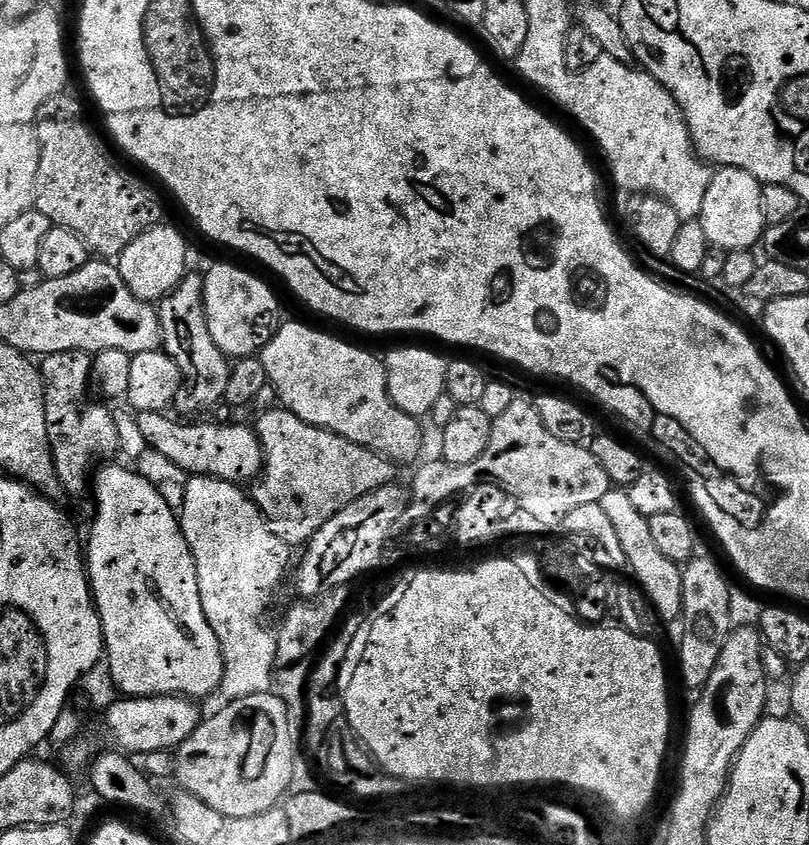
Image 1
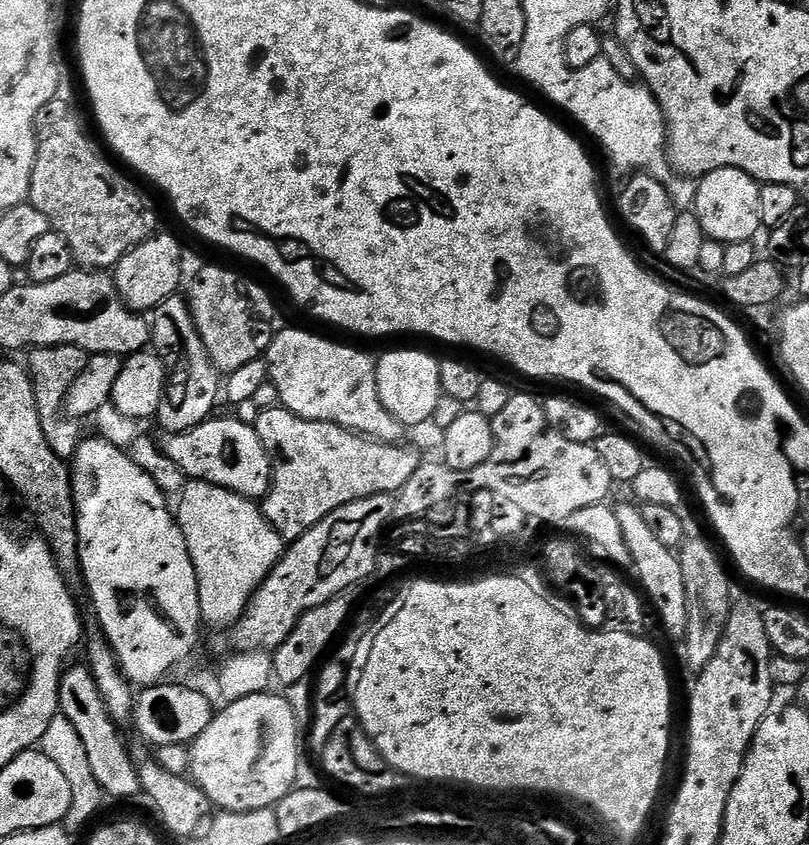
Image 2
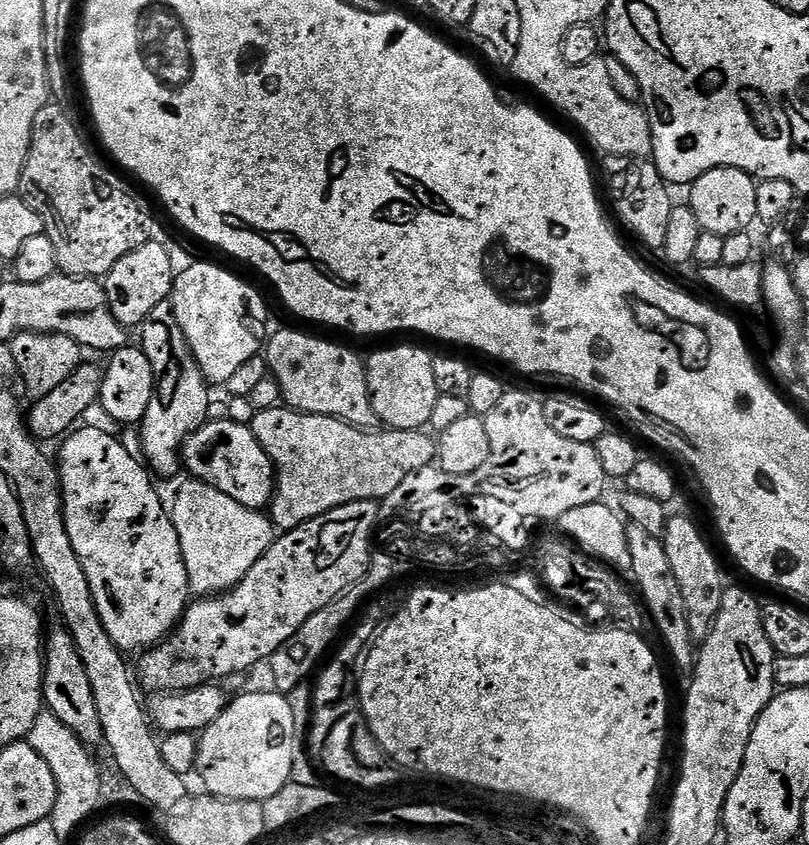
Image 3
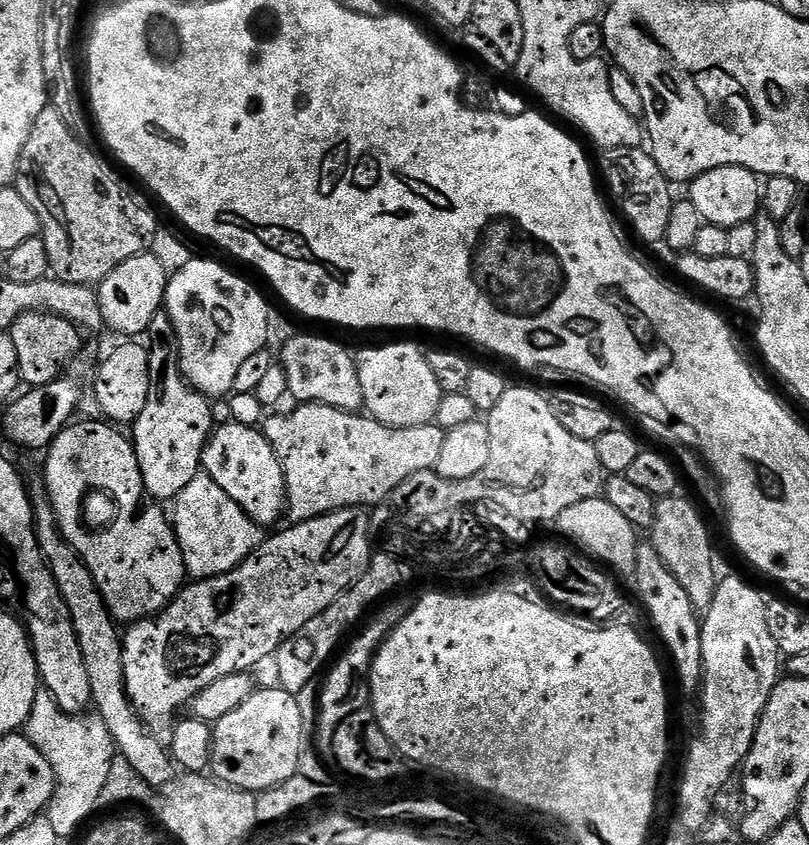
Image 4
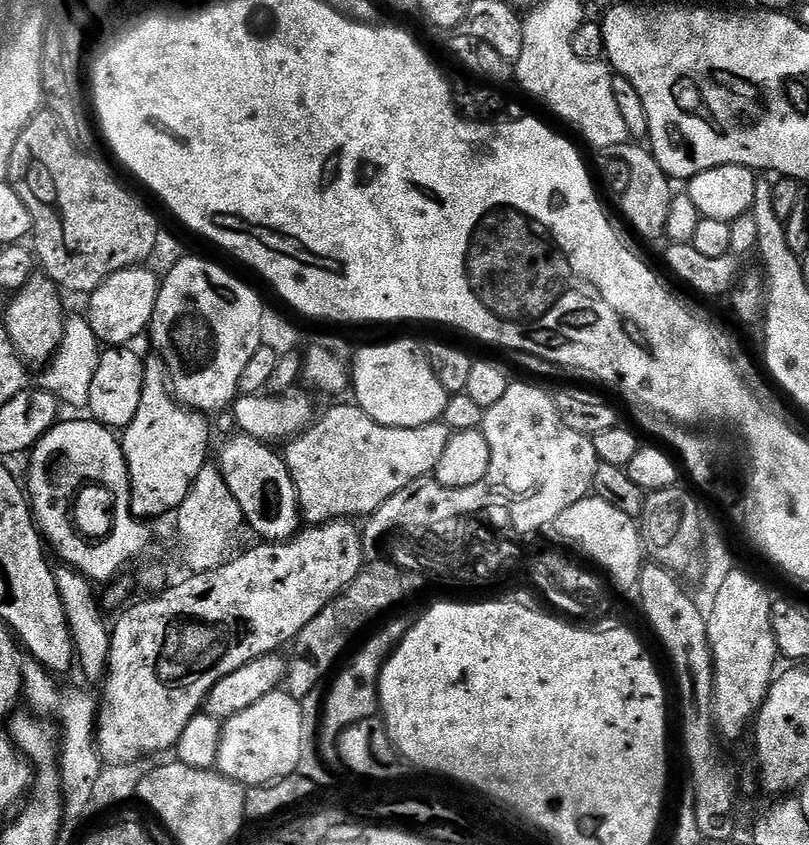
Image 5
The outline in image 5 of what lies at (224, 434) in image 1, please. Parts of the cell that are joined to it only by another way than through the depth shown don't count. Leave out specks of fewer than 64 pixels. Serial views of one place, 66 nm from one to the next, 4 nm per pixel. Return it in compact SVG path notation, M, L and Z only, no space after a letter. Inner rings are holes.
M236 434L233 440L228 440L220 448L220 461L218 467L230 494L234 494L234 502L244 515L244 523L249 529L252 528L260 535L259 539L264 542L283 542L292 539L302 528L300 503L294 482L290 478L290 470L286 466L283 455L275 447L254 437Z

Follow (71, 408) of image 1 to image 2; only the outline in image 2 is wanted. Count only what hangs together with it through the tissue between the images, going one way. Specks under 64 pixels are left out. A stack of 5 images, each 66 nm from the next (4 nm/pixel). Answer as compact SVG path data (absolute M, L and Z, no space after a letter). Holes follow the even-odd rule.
M59 344L31 349L27 356L26 367L28 375L32 377L34 398L40 411L46 442L50 442L50 450L54 450L54 454L58 454L65 462L71 461L80 445L82 433L80 433L81 425L65 415L64 400L68 397L70 386L74 386L74 378L78 378L78 374L86 370L89 353L82 351L78 346Z

